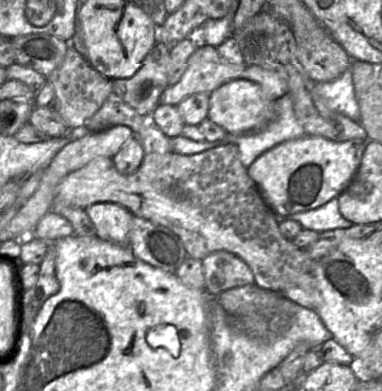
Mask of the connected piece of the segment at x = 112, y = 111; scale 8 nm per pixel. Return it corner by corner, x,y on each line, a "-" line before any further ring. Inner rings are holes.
112,92
100,109
85,122
83,129
93,132
122,125
129,127
134,134
138,134
145,119
146,116

